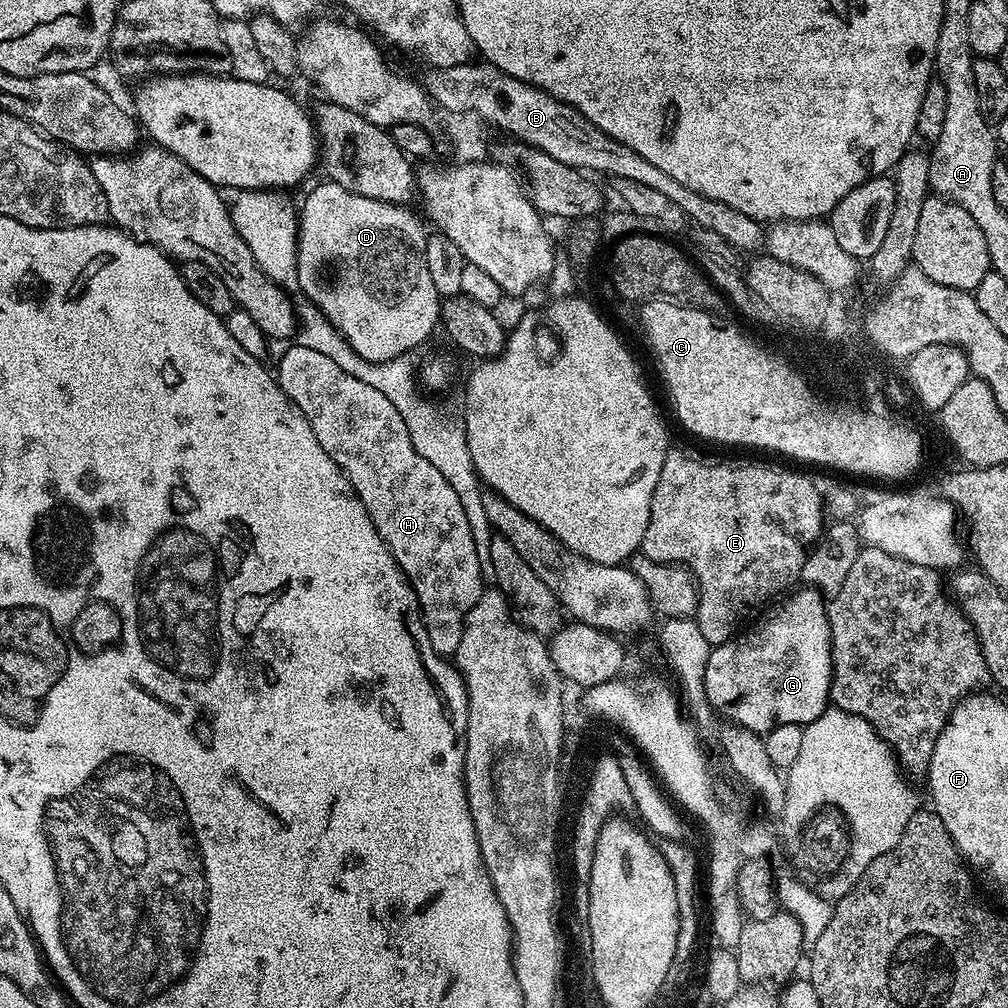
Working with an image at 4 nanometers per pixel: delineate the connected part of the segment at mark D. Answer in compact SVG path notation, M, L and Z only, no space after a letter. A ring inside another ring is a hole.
M323 182L301 203L298 208L299 232L297 234L297 282L299 291L308 295L307 303L315 306L326 319L337 328L350 342L350 346L363 360L372 364L381 364L399 356L411 353L411 348L416 348L432 331L437 331L440 324L440 306L442 298L438 290L434 290L434 282L430 278L430 266L426 266L426 242L428 236L420 225L420 220L411 212L411 207L402 204L391 204L378 198L366 198L362 194L354 194L343 189L341 185Z

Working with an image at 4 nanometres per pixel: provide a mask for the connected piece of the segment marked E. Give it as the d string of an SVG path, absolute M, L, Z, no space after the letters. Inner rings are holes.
M673 447L662 462L662 474L658 474L658 486L654 486L654 498L650 502L650 522L640 543L640 552L646 558L663 564L678 564L692 573L698 585L698 623L709 646L724 644L737 635L740 623L751 614L752 608L767 602L779 592L787 593L792 583L800 580L800 571L806 562L813 544L820 539L826 527L825 497L816 489L816 484L800 472L779 468L776 464L755 464L752 460L703 460L692 452L683 452Z

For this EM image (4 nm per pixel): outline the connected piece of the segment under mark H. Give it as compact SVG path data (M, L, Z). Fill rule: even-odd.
M296 342L288 347L292 346L281 354L280 365L274 368L281 390L292 399L294 406L298 406L298 410L302 410L306 422L310 422L310 430L314 430L314 438L318 438L322 450L330 454L356 491L362 506L366 506L366 514L370 514L378 534L394 554L418 598L420 613L424 615L424 625L436 652L445 658L455 657L458 642L462 642L464 620L486 590L485 569L478 558L478 550L470 534L470 521L466 518L466 510L462 510L458 494L454 494L450 482L438 474L438 469L426 462L418 450L414 450L404 416L398 414L382 390L366 386L366 382L362 382L362 378L354 378L354 374L346 374L342 366L326 358L326 354L310 350L310 346Z

